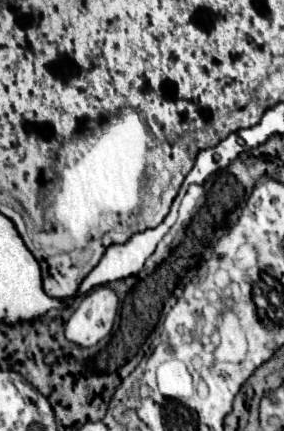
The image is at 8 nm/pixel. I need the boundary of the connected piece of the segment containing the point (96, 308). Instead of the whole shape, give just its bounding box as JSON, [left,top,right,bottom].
[65,287,119,347]

